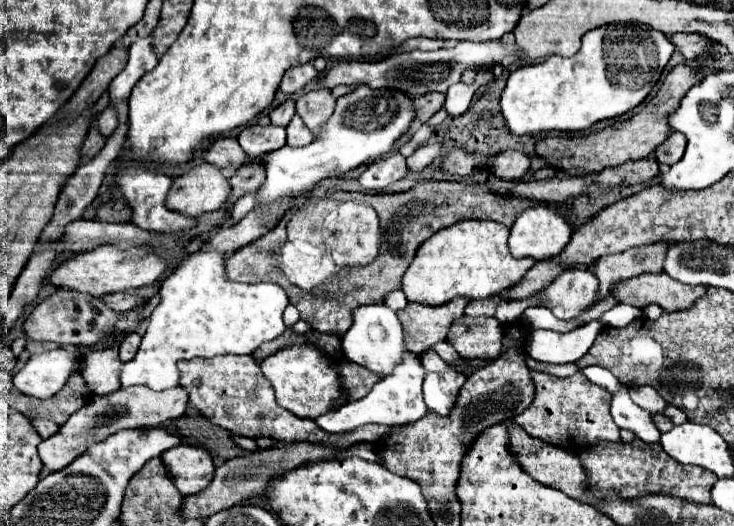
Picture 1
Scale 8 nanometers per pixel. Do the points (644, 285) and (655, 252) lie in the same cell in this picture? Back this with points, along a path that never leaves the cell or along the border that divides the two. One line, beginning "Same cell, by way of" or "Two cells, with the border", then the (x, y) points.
Two cells, with the border (611, 294), (611, 292), (613, 291), (613, 284), (615, 282), (622, 282), (624, 279), (631, 279), (643, 274), (656, 274), (663, 272)

